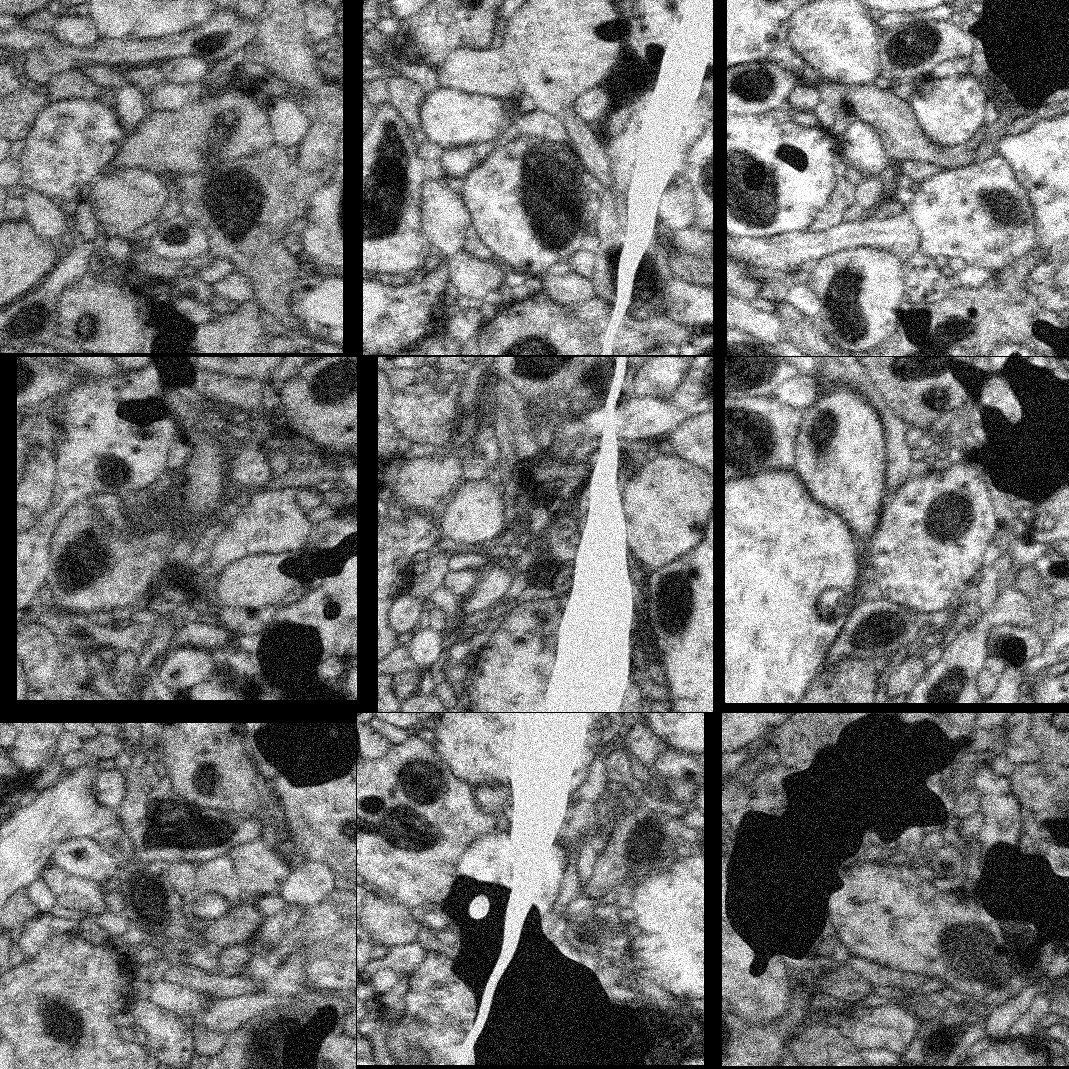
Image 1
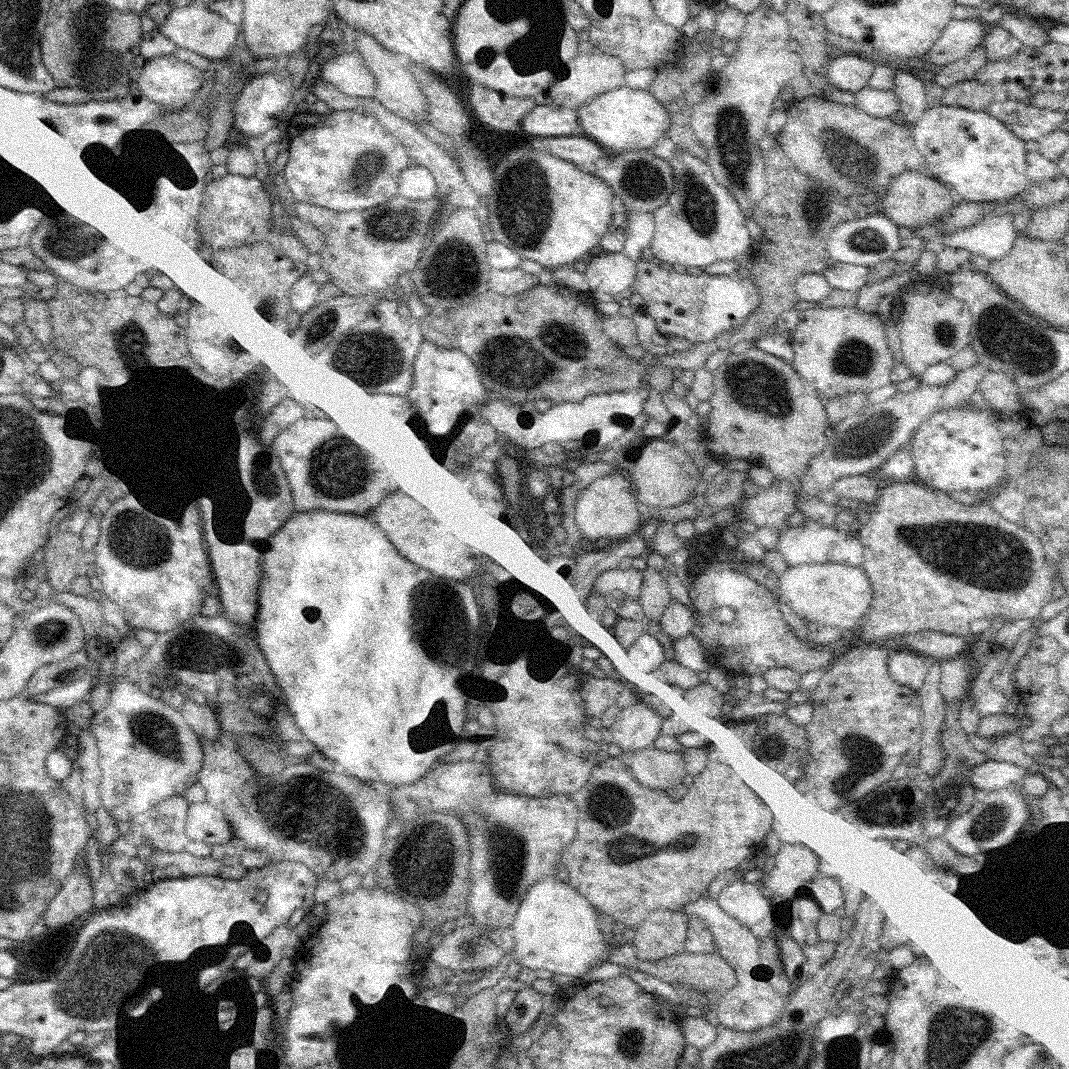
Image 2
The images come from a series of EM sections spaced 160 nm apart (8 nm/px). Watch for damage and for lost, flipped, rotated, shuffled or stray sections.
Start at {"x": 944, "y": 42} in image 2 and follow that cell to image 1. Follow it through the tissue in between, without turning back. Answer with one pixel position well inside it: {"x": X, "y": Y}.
{"x": 80, "y": 32}

